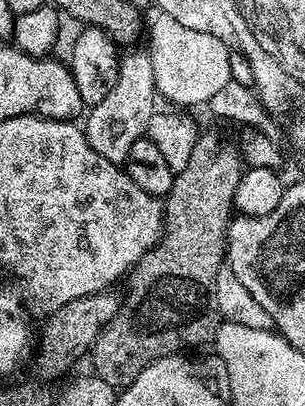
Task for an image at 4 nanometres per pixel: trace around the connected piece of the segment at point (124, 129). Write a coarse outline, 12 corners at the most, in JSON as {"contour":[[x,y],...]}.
{"contour":[[149,50],[119,58],[116,85],[85,116],[93,147],[131,147],[156,110]]}

